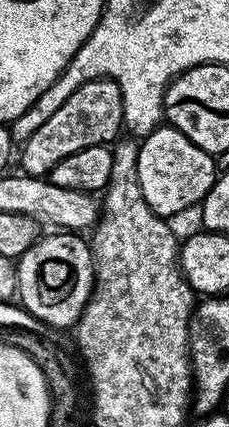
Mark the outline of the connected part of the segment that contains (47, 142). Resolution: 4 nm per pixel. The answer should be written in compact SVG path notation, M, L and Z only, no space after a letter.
M115 80L87 81L87 85L79 85L79 89L75 89L75 93L67 97L66 103L20 144L20 170L27 175L48 176L51 168L59 165L63 157L71 157L71 153L79 153L79 149L112 144L122 134L124 121L123 97Z

